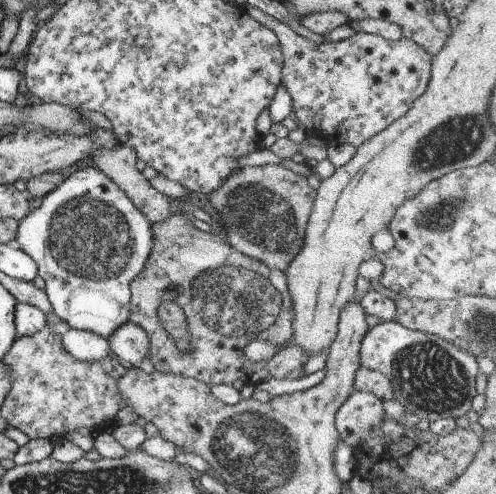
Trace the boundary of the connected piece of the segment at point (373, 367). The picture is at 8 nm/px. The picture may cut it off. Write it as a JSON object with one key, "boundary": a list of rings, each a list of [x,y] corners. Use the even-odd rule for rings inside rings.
{"boundary":[[[395,320],[380,323],[370,322],[368,332],[363,336],[359,346],[360,366],[371,371],[379,372],[389,380],[392,399],[401,404],[409,413],[419,418],[433,421],[439,417],[460,417],[471,407],[472,398],[476,395],[474,380],[479,373],[473,349],[460,347],[457,344],[442,340],[436,335],[420,331],[411,331],[398,324]]]}

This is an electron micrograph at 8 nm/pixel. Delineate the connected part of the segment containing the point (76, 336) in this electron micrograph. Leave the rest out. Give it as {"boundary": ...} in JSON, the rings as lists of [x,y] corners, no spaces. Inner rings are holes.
{"boundary":[[[69,329],[58,336],[63,351],[78,362],[96,362],[112,357],[107,339],[100,335]]]}

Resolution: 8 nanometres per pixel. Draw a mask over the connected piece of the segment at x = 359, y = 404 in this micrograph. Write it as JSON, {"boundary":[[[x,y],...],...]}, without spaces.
{"boundary":[[[353,391],[335,412],[338,438],[351,449],[385,418],[383,400],[365,391]]]}

